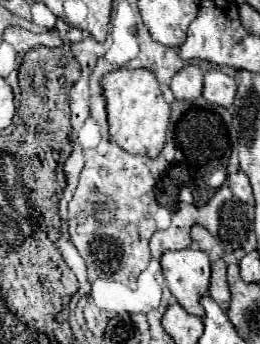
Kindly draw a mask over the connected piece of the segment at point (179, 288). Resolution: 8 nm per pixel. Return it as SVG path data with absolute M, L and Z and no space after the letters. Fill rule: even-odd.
M199 248L165 250L161 256L163 276L177 302L193 316L203 316L199 300L209 288L209 256Z

